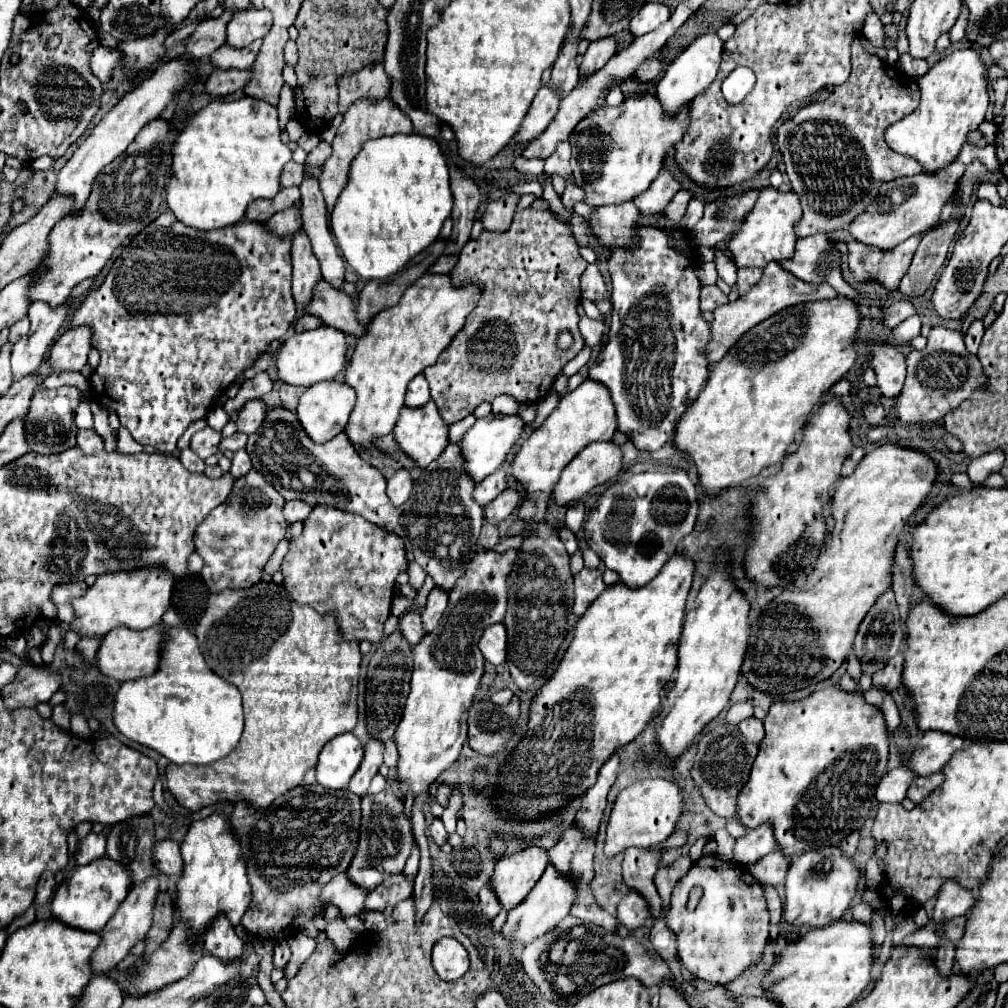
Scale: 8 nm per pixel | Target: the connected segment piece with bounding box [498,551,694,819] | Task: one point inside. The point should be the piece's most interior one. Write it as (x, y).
(607, 688)

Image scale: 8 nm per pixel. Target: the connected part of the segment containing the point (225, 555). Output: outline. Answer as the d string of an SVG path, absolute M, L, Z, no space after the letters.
M254 469L242 479L236 479L228 499L196 529L196 553L204 559L200 575L212 593L222 589L252 587L260 581L266 561L288 529L282 507L284 497Z

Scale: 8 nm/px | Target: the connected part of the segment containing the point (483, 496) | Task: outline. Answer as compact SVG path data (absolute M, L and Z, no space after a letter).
M504 469L494 471L490 477L486 477L484 481L480 481L474 489L474 499L480 505L486 505L488 501L492 501L494 497L498 497L504 489L508 487L508 475Z

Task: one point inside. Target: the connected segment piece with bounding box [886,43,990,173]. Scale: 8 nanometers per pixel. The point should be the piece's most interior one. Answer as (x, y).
(954, 100)

